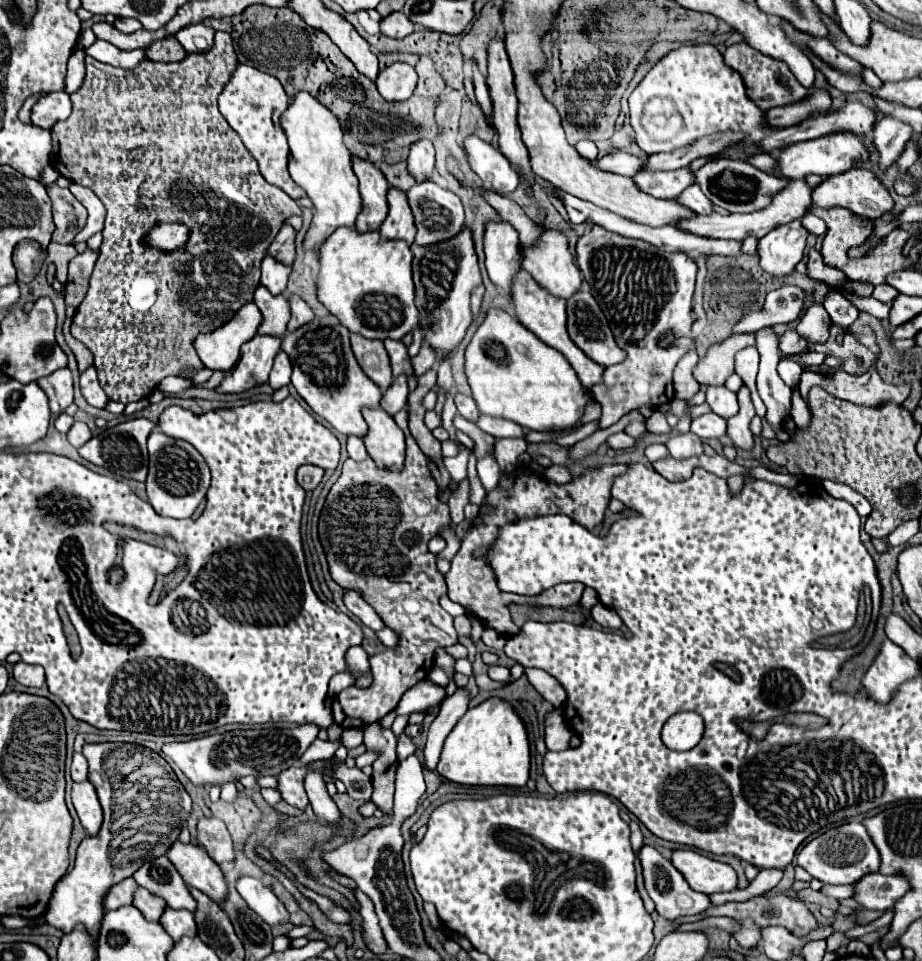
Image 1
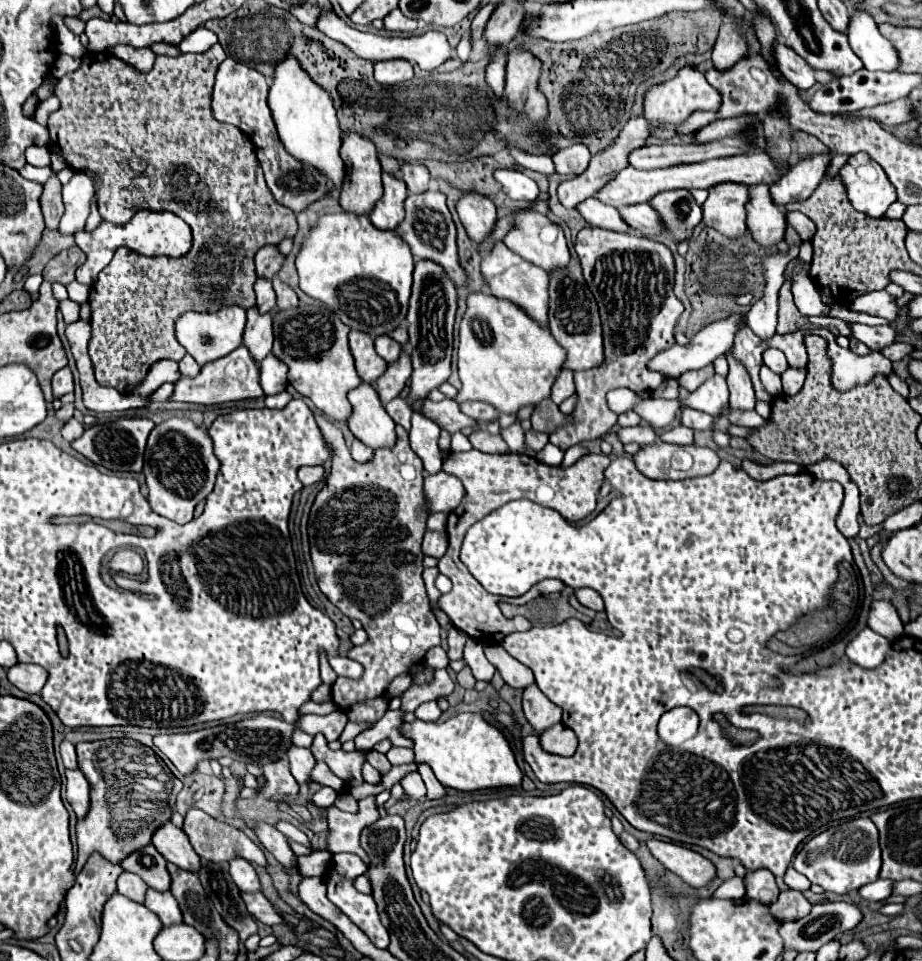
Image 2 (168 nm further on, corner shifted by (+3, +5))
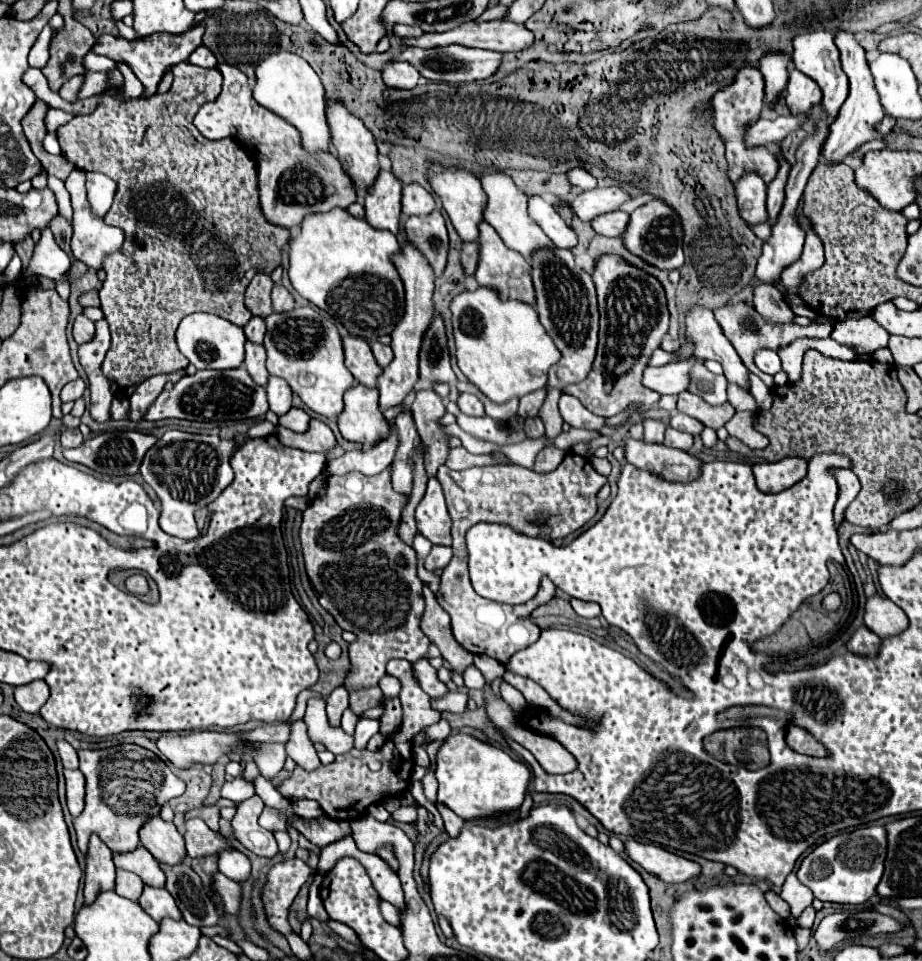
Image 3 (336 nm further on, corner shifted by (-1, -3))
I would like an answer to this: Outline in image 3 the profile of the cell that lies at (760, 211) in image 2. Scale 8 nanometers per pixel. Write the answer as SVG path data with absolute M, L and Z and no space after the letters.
M746 173L734 183L738 213L746 223L766 221L766 183L756 173Z

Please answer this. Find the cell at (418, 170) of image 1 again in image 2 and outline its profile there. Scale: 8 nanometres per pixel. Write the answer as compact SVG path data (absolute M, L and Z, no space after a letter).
M410 161L400 165L400 173L404 183L408 185L410 193L424 193L428 191L428 181L430 181L430 171L422 161Z

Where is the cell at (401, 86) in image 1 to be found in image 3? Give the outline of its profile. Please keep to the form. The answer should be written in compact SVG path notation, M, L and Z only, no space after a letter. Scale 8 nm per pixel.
M390 61L382 69L382 79L388 87L394 89L414 89L420 79L420 73L406 61Z

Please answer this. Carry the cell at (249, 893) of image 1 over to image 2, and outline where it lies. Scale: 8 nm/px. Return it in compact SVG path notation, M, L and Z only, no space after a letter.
M246 859L230 861L230 875L240 891L244 891L244 893L260 891L260 879L258 879L254 867Z

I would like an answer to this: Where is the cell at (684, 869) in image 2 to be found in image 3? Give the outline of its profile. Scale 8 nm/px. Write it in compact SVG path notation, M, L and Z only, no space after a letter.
M628 839L624 843L628 857L638 863L642 869L652 873L654 877L666 881L666 883L682 883L696 875L700 875L700 865L694 861L688 861L680 855L674 855L666 851L660 845L652 843L640 843L634 839Z

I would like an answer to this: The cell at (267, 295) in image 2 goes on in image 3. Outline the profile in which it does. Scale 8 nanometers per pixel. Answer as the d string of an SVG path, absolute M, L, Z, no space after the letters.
M252 317L248 325L244 327L244 335L252 343L262 343L264 339L264 319L262 317Z

